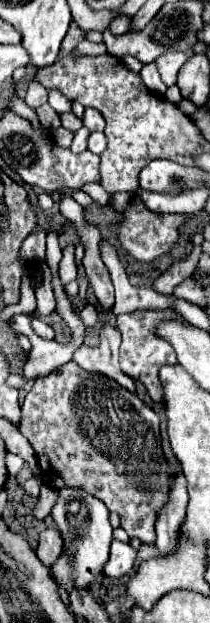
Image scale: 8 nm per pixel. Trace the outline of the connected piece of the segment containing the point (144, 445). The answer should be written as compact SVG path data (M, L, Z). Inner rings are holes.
M67 362L51 374L35 380L21 406L19 430L31 442L39 464L45 470L45 478L59 474L63 478L61 486L81 486L87 492L93 492L93 496L103 500L111 512L119 514L121 528L131 538L139 538L143 544L155 544L155 522L159 510L169 500L173 474L169 472L169 464L161 448L159 416L151 406L119 386L115 380L97 372L87 372L75 362Z

